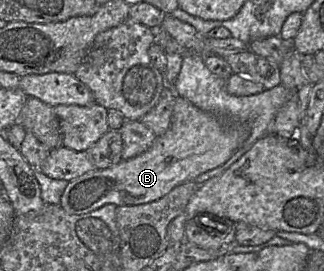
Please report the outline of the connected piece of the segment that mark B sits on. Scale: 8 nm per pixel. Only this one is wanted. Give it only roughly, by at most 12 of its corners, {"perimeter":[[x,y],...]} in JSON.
{"perimeter":[[176,97],[142,154],[68,182],[69,214],[156,201],[249,136]]}

